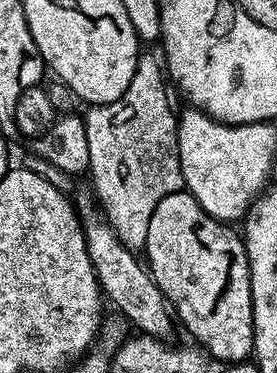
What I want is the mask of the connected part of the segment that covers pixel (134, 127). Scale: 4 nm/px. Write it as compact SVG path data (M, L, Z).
M144 52L125 95L108 105L92 105L85 113L89 143L90 188L107 222L132 251L146 246L149 223L165 195L184 188L179 158L179 123L167 94L168 78L160 58Z

